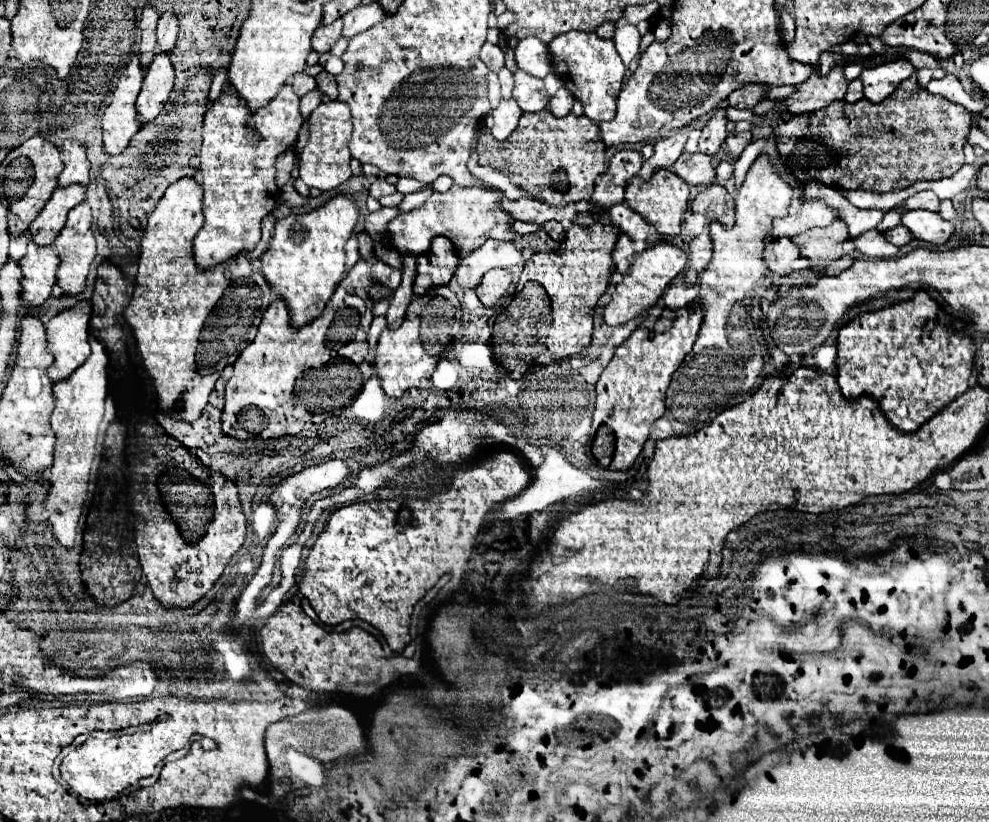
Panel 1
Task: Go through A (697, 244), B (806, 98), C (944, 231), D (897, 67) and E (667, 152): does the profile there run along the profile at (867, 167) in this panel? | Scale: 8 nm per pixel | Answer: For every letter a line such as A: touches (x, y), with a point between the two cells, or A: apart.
A: apart
B: touches (818, 109)
C: apart
D: touches (881, 100)
E: apart

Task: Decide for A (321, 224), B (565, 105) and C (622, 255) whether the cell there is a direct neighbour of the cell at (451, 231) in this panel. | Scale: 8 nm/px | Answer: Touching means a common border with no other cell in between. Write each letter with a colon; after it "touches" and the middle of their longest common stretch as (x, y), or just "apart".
A: apart
B: apart
C: apart

